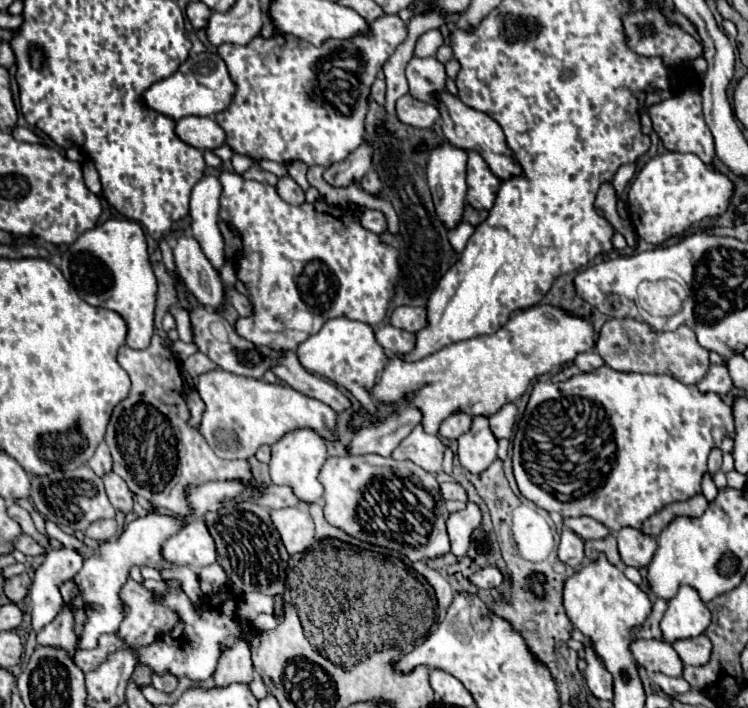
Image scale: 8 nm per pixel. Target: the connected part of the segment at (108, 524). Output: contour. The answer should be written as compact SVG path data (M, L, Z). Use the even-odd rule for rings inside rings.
M106 518L106 520L98 520L94 524L88 526L86 534L94 540L110 540L118 534L118 524L114 518Z

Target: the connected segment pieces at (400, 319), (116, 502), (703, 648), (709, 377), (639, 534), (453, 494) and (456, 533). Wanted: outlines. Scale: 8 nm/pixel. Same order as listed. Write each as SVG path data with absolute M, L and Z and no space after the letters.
M400 306L392 312L390 324L394 328L402 328L406 332L418 332L426 324L426 308L414 308L414 306Z
M108 472L104 474L104 486L106 486L106 494L108 494L108 500L112 502L112 506L116 510L122 510L122 512L130 512L132 510L132 502L134 502L134 494L130 492L128 484L114 472Z
M702 634L696 638L684 638L672 642L672 648L678 652L680 660L690 666L704 666L710 660L710 640Z
M718 362L718 364L712 364L708 374L698 382L698 388L700 392L716 392L716 394L728 394L732 390L732 378L730 378L730 372L728 372L728 366L726 362Z
M626 526L618 532L618 550L626 566L632 566L632 568L650 566L656 548L658 548L656 538L644 534L642 530Z
M442 482L440 484L440 492L442 492L442 498L444 500L464 500L466 502L464 490L456 482Z
M466 504L464 510L452 512L446 520L448 536L450 536L450 550L454 556L464 556L470 544L470 534L474 528L478 528L482 516L480 508L476 504Z

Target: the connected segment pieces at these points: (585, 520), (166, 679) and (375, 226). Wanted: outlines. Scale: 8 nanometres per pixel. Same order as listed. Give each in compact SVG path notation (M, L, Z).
M578 516L578 518L564 518L564 526L578 534L582 540L596 540L608 536L608 528L604 524L592 520L590 516Z
M166 672L166 674L154 674L152 676L152 684L158 688L158 690L162 690L162 692L174 692L176 690L176 686L178 686L178 678L174 676L174 674L170 674L170 672Z
M360 210L360 222L364 224L364 228L376 234L382 234L388 228L386 216L380 210Z

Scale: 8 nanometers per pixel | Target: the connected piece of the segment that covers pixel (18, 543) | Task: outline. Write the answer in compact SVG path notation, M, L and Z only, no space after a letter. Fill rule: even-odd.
M20 534L14 540L14 546L16 546L16 550L20 550L26 556L36 556L36 554L42 554L44 552L44 550L40 550L40 546L28 534Z

